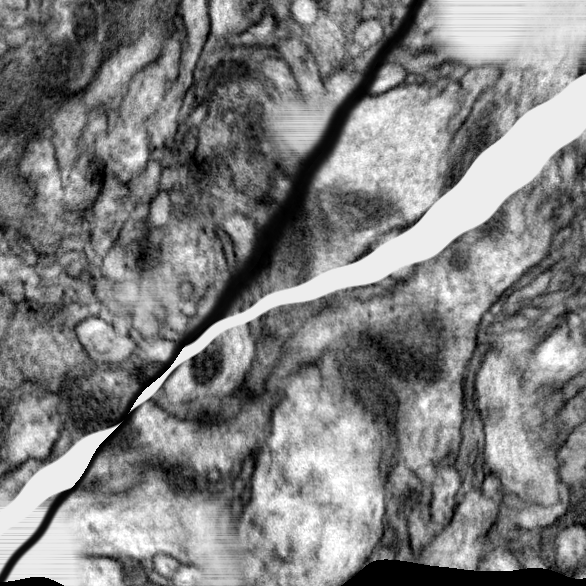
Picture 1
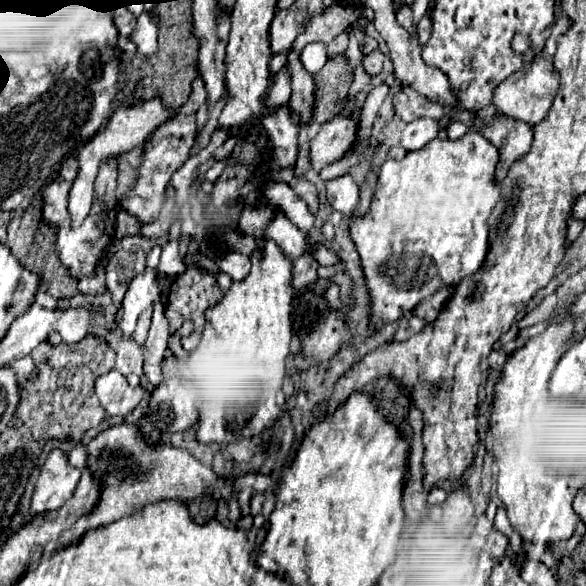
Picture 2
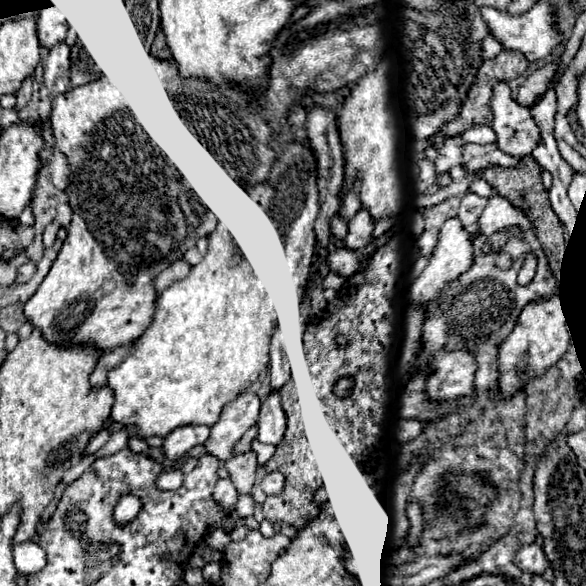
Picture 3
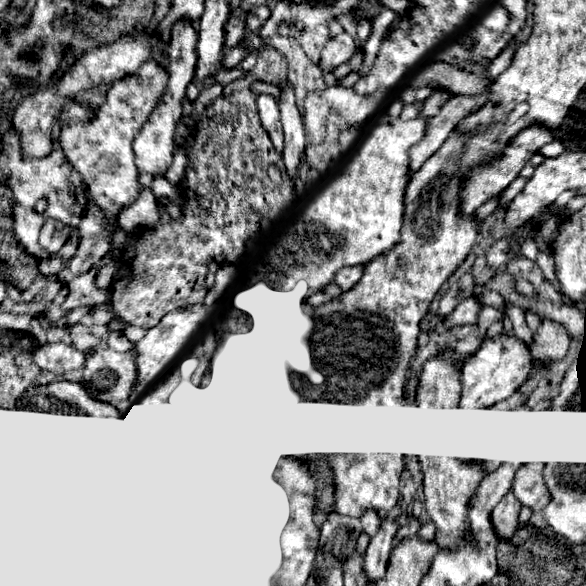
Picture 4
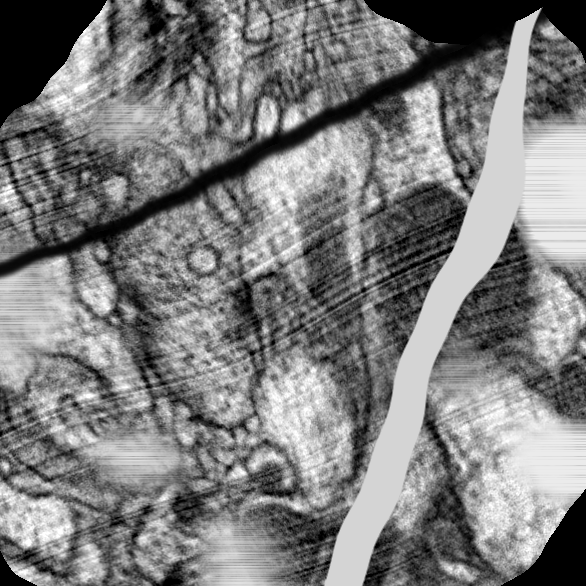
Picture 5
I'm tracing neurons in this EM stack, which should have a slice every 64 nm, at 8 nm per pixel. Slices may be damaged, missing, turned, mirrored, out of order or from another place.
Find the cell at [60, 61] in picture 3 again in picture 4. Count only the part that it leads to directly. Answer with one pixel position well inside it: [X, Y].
[371, 521]

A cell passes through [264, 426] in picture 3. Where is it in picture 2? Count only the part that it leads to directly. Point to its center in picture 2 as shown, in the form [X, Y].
[285, 134]

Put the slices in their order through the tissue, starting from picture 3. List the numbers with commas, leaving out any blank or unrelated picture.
3, 5, 4, 1, 2

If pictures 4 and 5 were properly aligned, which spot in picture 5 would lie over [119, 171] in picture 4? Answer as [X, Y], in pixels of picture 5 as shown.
[93, 328]

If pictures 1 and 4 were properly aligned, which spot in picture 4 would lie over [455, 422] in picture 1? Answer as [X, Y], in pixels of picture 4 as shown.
[396, 470]

